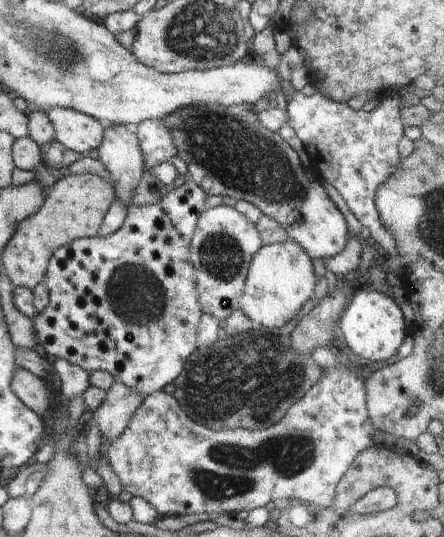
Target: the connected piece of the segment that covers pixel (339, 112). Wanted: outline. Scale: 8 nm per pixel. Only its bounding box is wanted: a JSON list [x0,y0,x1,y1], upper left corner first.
[286,90,403,256]

